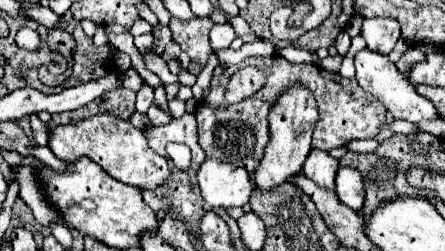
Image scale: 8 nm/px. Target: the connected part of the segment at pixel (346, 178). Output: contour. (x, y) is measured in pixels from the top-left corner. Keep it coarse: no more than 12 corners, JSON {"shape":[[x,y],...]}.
{"shape":[[352,167],[336,173],[336,193],[344,205],[360,211],[362,175]]}

